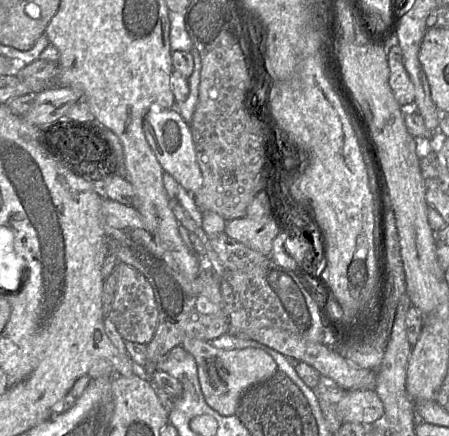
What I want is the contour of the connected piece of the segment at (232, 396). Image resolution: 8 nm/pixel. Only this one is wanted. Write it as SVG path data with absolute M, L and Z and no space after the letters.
M197 339L186 340L180 346L195 358L206 403L222 416L235 415L243 392L270 378L278 370L275 360L260 349L223 350Z

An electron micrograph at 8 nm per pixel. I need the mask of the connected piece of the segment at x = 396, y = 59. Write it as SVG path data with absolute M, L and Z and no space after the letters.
M398 44L387 52L389 66L389 86L400 106L414 103L415 88L403 64L402 50Z

